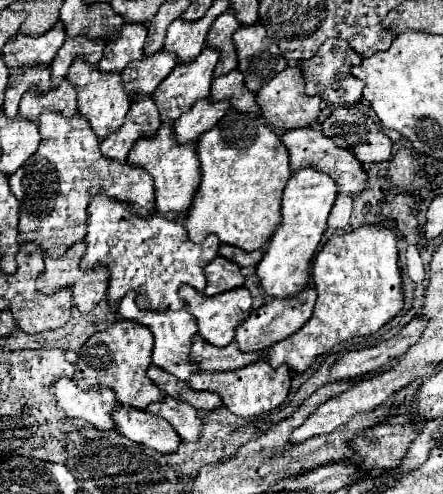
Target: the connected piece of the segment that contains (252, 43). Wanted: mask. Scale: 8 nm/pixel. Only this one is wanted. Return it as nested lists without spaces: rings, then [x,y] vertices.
[[[262,24],[238,28],[232,40],[238,52],[238,70],[244,74],[246,88],[254,94],[266,84],[266,80],[272,80],[288,66]]]

